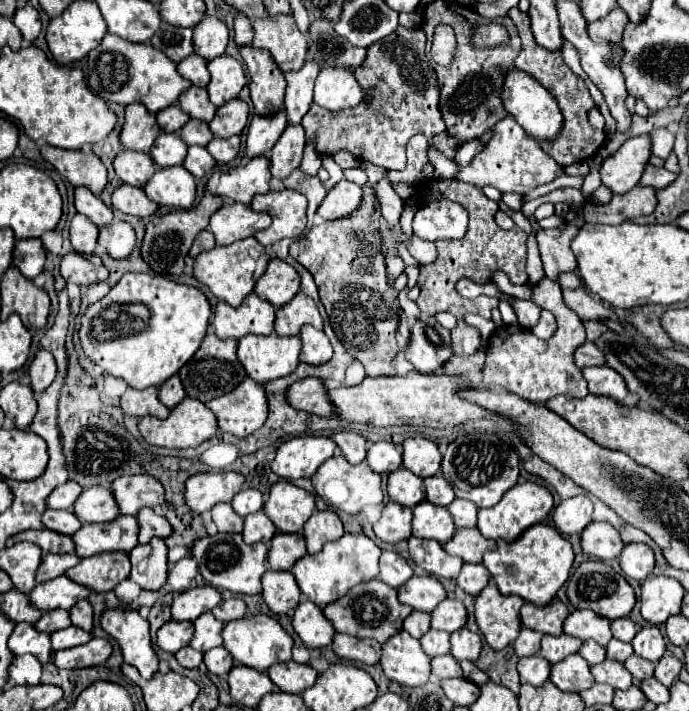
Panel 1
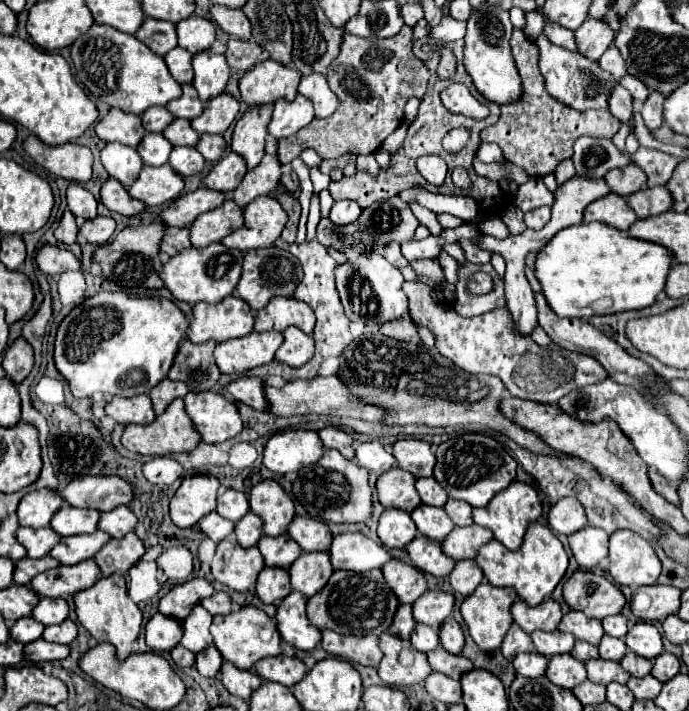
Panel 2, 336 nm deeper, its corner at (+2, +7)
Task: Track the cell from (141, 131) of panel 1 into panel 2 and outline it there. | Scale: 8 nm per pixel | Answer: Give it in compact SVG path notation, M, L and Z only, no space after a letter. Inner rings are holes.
M110 108L106 118L102 118L96 124L96 134L104 142L120 142L120 144L136 148L140 140L144 138L146 130L138 114L128 114L128 112Z

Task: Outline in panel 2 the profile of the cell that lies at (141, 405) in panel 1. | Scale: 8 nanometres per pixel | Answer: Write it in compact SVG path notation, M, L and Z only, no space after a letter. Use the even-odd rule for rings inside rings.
M146 394L132 396L132 398L114 396L106 404L106 414L120 424L150 424L156 418L150 398Z

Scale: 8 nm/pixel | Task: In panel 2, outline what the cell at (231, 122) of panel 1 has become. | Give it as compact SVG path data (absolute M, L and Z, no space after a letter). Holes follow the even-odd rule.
M224 92L204 104L204 112L192 120L192 128L198 134L206 134L206 132L222 134L236 120L238 110L240 110L238 100L228 92Z

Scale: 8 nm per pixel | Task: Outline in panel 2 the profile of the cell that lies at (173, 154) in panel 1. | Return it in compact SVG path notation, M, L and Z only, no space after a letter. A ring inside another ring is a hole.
M148 132L142 142L138 144L138 154L142 156L146 166L162 166L168 162L172 144L162 136L162 134L152 134Z

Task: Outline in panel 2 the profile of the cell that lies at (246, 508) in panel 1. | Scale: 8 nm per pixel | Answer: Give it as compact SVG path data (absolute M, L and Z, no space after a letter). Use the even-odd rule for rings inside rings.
M226 488L226 490L220 492L218 508L216 508L216 512L220 516L238 522L248 510L250 510L250 504L248 504L248 498L246 498L244 492L232 490L232 488Z

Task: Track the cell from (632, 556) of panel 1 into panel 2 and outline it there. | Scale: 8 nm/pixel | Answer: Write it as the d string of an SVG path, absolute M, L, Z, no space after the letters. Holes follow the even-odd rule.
M630 530L610 536L610 574L616 584L646 586L660 576L660 560L648 540Z

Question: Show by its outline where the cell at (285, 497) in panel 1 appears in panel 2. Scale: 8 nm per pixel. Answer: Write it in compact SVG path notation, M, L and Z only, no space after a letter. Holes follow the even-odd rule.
M260 480L250 490L250 510L264 522L264 534L286 534L294 518L294 502L276 480Z

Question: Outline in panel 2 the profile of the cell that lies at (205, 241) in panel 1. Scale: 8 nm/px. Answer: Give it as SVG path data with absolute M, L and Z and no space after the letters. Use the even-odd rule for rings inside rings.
M190 225L184 227L173 227L166 231L166 236L160 244L160 250L168 256L176 256L180 250L190 248Z

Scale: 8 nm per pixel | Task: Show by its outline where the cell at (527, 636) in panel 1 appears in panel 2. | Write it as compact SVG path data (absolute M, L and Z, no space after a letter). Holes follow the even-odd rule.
M512 624L512 628L508 630L508 634L506 634L506 638L504 638L504 642L502 642L502 646L500 646L500 652L508 658L508 660L512 660L516 654L520 654L520 652L534 652L536 648L534 648L534 642L532 642L532 638L530 638L530 634L528 632L524 632L520 626L516 626L516 624Z

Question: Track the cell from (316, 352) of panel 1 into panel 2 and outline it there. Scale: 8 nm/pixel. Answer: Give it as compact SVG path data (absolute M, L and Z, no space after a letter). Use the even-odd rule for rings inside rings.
M296 326L284 330L284 344L276 352L276 360L288 366L302 366L314 356L314 338Z

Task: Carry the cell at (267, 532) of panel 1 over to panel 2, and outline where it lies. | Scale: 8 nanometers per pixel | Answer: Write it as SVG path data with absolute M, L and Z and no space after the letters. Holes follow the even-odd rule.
M248 512L240 522L236 522L236 528L234 528L234 534L236 534L236 540L242 548L250 548L254 546L260 536L262 536L262 522L260 522L260 516Z

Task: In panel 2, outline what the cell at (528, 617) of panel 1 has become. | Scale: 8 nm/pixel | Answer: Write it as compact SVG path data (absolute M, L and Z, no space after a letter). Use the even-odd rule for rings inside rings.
M552 598L544 600L538 606L528 606L524 600L518 600L512 606L512 618L528 634L532 634L534 630L554 632L562 620L562 610L560 604Z

